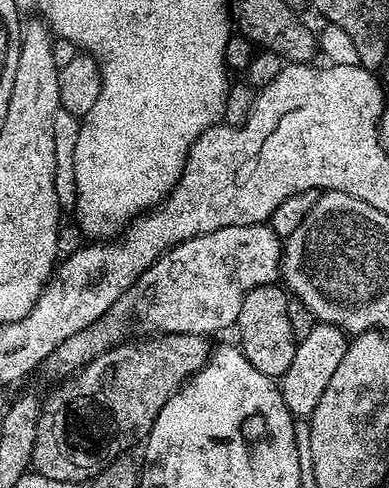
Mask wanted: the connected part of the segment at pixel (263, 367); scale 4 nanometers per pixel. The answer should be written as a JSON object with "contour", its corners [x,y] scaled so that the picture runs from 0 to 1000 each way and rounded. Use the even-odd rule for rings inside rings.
{"contour":[[[699,582],[650,590],[650,598],[630,607],[609,662],[612,676],[609,707],[625,719],[630,738],[640,738],[640,746],[650,746],[661,762],[702,779],[725,777],[728,766],[743,762],[763,695],[753,689],[751,668],[743,666],[743,602],[725,584]]]}

